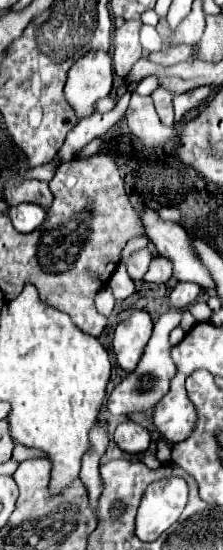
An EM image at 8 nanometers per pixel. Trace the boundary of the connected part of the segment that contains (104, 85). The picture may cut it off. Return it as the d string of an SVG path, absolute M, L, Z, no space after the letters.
M85 54L71 66L65 84L65 100L77 120L95 114L95 102L109 96L113 88L113 66L109 54Z

